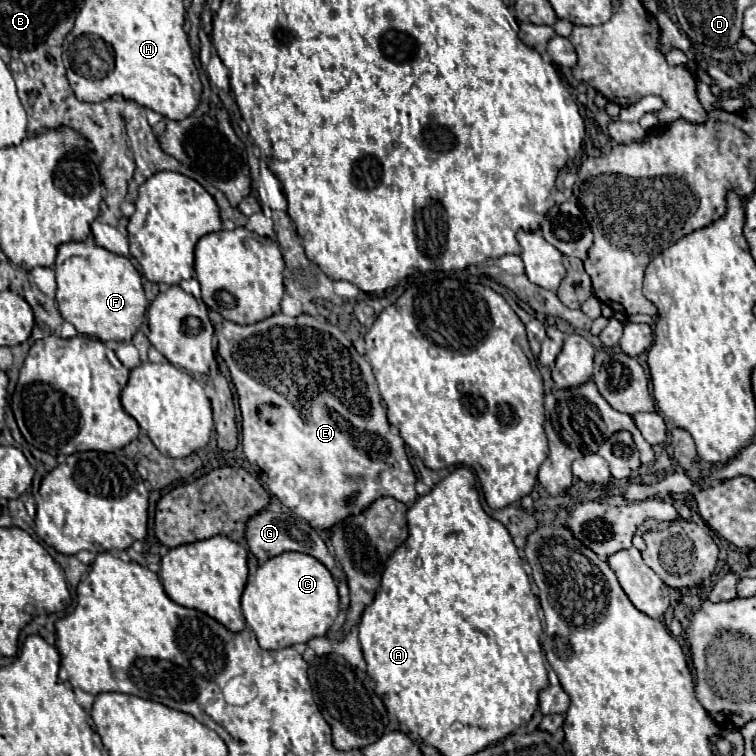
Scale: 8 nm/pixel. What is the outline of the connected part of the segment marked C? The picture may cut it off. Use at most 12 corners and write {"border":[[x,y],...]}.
{"border":[[300,552],[264,562],[242,614],[264,650],[326,636],[328,568]]}

